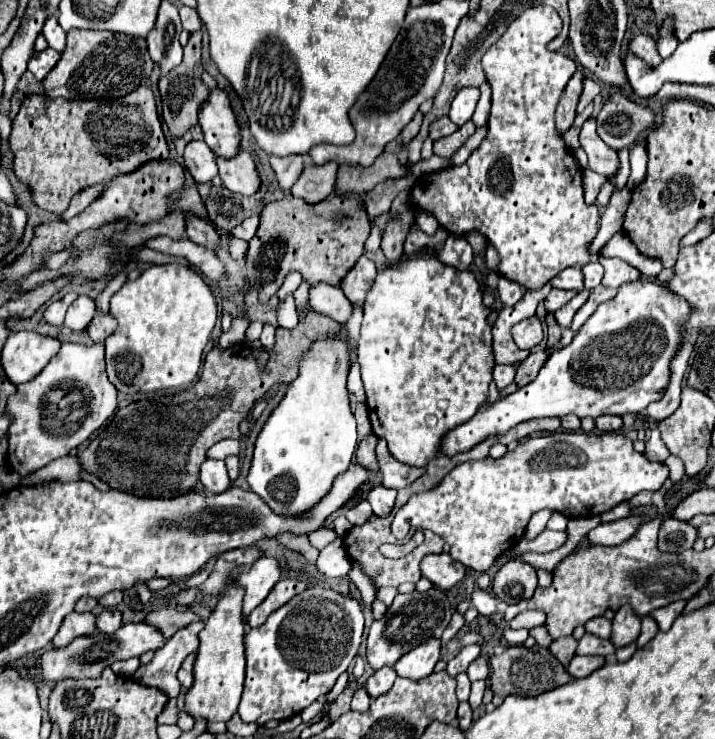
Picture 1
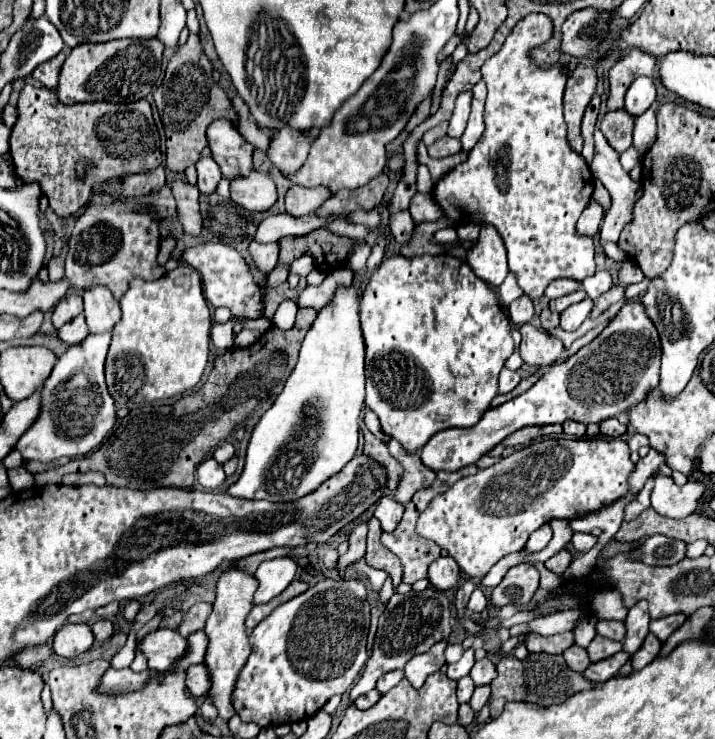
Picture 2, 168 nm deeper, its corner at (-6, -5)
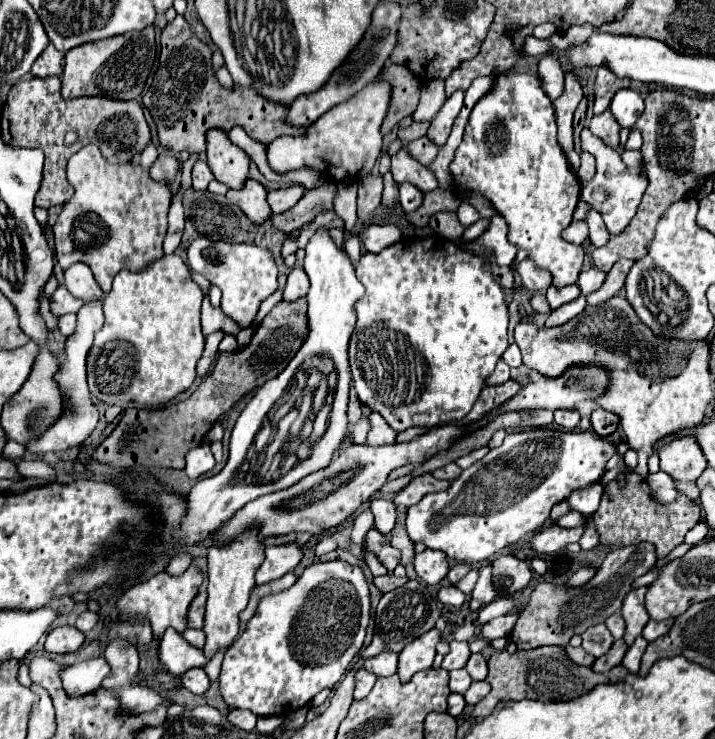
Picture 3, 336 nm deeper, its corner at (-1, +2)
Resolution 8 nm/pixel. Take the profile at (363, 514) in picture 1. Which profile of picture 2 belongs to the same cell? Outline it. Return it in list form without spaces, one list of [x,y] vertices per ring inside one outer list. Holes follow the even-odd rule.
[[[372,517],[368,521],[368,549],[366,549],[366,563],[374,569],[384,569],[390,577],[392,577],[392,583],[394,589],[398,587],[398,583],[402,581],[402,565],[400,565],[400,559],[384,549],[384,545],[380,543],[380,535],[382,535],[382,529],[380,529],[380,523],[376,517]]]

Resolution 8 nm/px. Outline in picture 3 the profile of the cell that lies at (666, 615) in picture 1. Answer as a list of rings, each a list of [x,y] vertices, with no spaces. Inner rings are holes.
[[[667,618],[667,620],[661,620],[661,622],[649,620],[647,626],[643,628],[643,638],[649,640],[649,642],[653,642],[653,640],[657,640],[659,636],[663,636],[671,626],[673,626],[673,618]]]

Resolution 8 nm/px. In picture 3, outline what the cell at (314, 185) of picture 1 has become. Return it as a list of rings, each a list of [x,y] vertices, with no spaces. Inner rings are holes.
[[[293,184],[293,186],[287,186],[287,188],[279,188],[279,190],[271,190],[267,200],[269,200],[269,206],[275,214],[281,214],[285,212],[287,208],[293,208],[305,194],[307,190],[301,186],[301,184]]]

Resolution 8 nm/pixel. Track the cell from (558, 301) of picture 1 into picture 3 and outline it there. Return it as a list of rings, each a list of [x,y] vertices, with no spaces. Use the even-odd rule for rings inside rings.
[[[571,284],[571,286],[563,286],[563,288],[551,286],[551,288],[547,290],[547,300],[549,300],[551,308],[555,310],[555,308],[559,308],[561,304],[567,304],[567,302],[575,300],[579,294],[581,294],[581,290],[579,290],[579,286],[577,286],[577,284]]]

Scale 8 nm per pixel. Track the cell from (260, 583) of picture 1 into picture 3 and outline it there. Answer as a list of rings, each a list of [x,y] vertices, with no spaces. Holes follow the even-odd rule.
[[[283,544],[283,546],[267,548],[263,564],[255,572],[255,582],[267,584],[267,582],[273,582],[273,580],[285,576],[301,562],[301,558],[303,558],[303,554],[297,544]]]

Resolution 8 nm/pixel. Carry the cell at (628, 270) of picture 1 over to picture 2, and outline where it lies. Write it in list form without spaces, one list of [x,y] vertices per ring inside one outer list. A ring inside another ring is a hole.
[[[600,129],[594,131],[594,145],[596,145],[596,155],[594,155],[594,161],[592,161],[590,169],[592,169],[594,177],[600,179],[602,185],[608,189],[610,201],[612,201],[612,203],[610,203],[610,209],[608,209],[606,215],[604,215],[604,223],[602,223],[602,227],[600,227],[600,239],[604,239],[604,241],[618,241],[620,231],[632,221],[632,209],[634,209],[634,203],[640,199],[638,193],[642,195],[642,185],[636,183],[636,181],[632,181],[630,175],[622,169],[622,165],[620,165],[620,155],[608,145],[608,141],[606,141],[606,137],[602,135]]]

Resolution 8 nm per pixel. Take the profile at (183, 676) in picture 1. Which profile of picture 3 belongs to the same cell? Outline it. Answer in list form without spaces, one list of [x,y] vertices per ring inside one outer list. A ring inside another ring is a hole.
[[[191,668],[191,670],[187,670],[183,676],[181,676],[181,680],[183,680],[183,686],[189,690],[189,692],[193,692],[193,694],[203,694],[203,692],[207,692],[207,688],[209,688],[209,676],[205,674],[205,670],[203,668]]]

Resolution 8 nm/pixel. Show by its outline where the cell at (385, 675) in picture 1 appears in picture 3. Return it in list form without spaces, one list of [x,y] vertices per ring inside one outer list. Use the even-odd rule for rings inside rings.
[[[383,652],[365,664],[367,672],[373,672],[375,676],[393,676],[397,672],[397,656],[393,652]]]

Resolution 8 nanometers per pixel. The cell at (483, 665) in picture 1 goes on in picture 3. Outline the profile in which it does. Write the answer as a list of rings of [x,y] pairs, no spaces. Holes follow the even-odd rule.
[[[471,654],[465,670],[469,672],[469,676],[473,680],[485,680],[485,676],[487,676],[487,660],[485,660],[485,656],[483,654]]]

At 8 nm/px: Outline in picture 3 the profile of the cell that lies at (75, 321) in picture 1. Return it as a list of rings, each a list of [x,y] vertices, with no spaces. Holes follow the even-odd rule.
[[[65,314],[65,316],[61,316],[59,318],[59,332],[65,336],[65,338],[69,338],[73,332],[75,332],[75,324],[77,324],[77,316],[75,314]]]

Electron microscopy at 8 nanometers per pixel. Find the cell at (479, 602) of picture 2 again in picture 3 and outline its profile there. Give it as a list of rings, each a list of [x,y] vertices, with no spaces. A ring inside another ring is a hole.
[[[449,586],[449,588],[441,588],[439,594],[437,594],[437,600],[443,602],[443,604],[449,604],[449,606],[463,606],[467,596],[463,592],[459,592],[459,588],[455,586]]]

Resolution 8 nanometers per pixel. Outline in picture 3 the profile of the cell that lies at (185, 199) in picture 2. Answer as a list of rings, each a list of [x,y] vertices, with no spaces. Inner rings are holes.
[[[159,154],[157,162],[151,166],[149,174],[153,180],[171,182],[171,178],[177,178],[177,174],[179,174],[179,160],[171,154]]]

